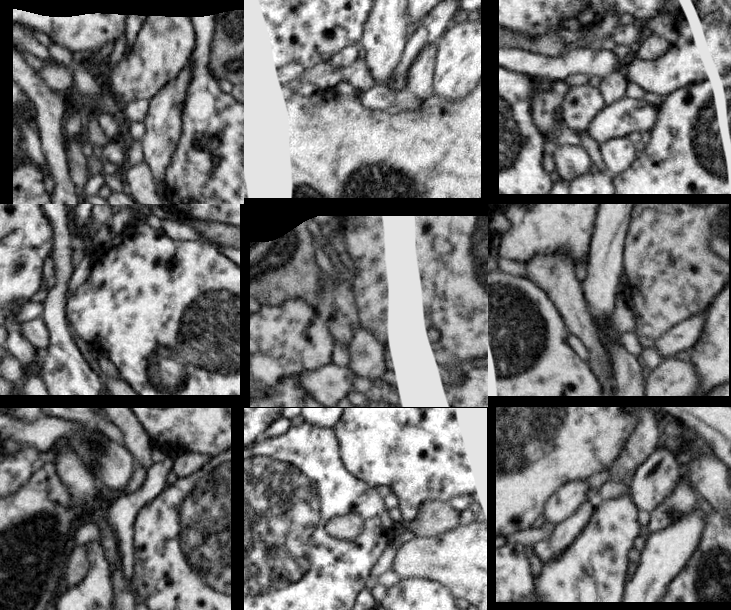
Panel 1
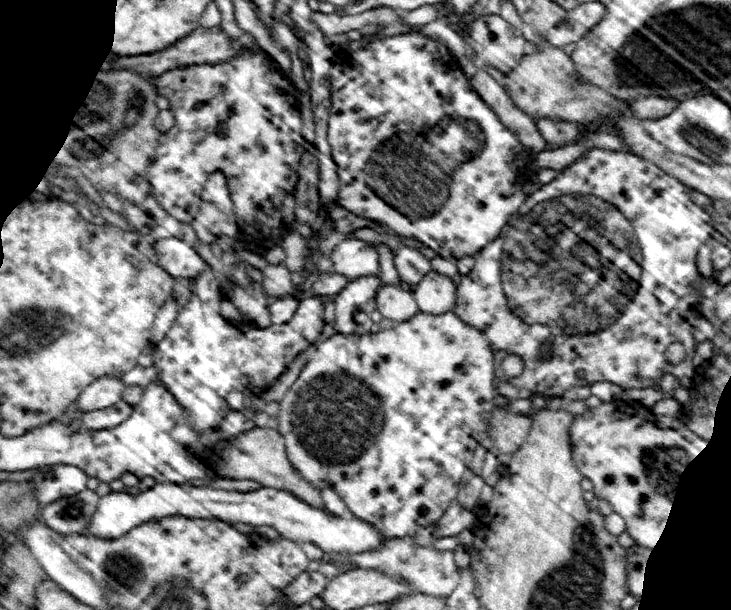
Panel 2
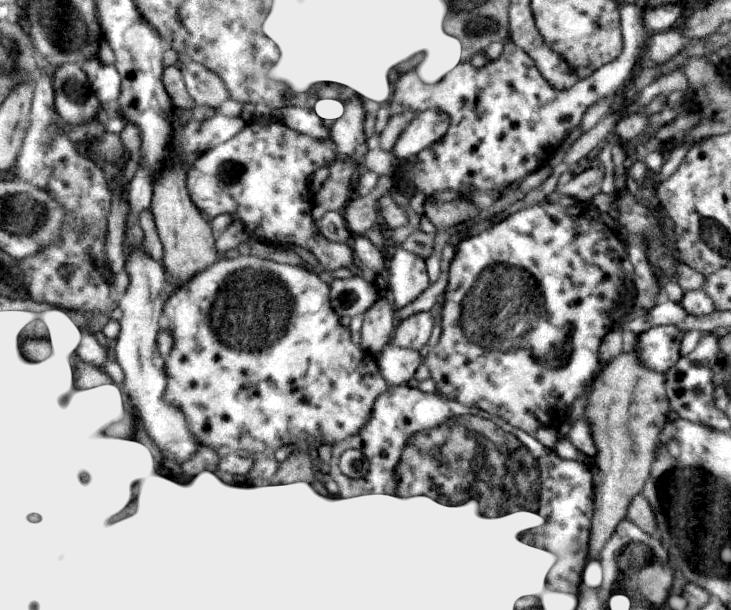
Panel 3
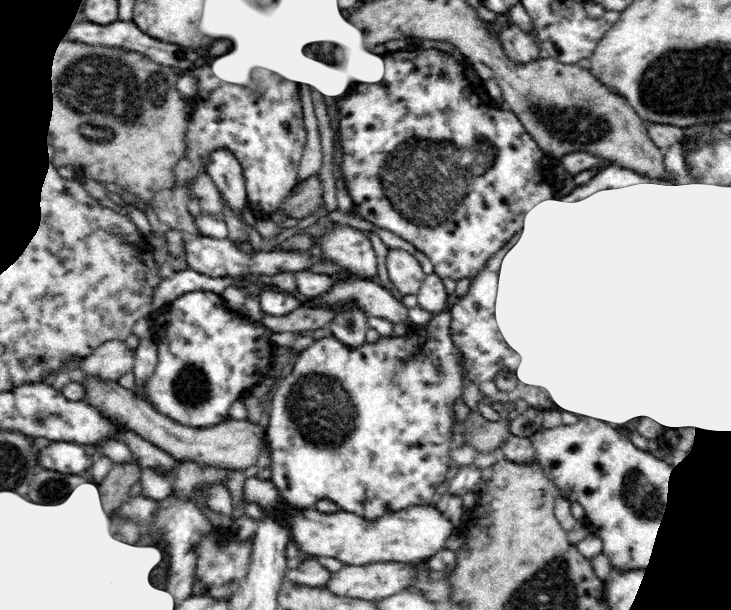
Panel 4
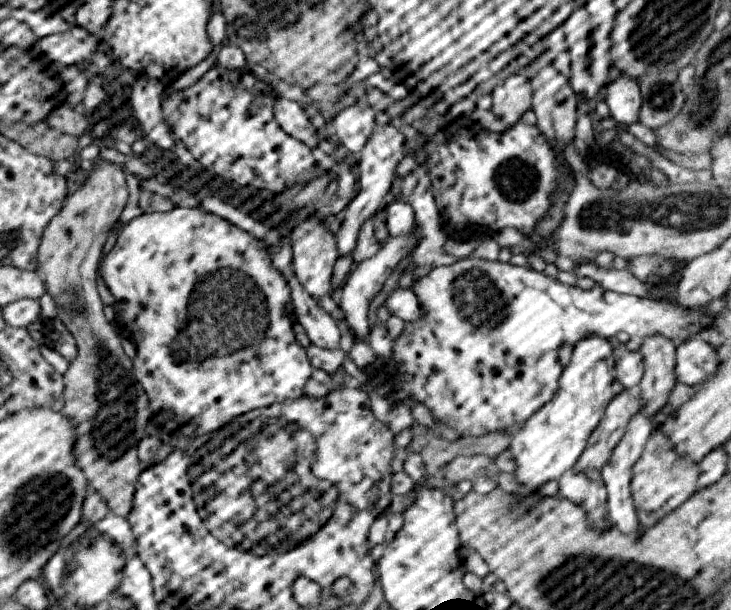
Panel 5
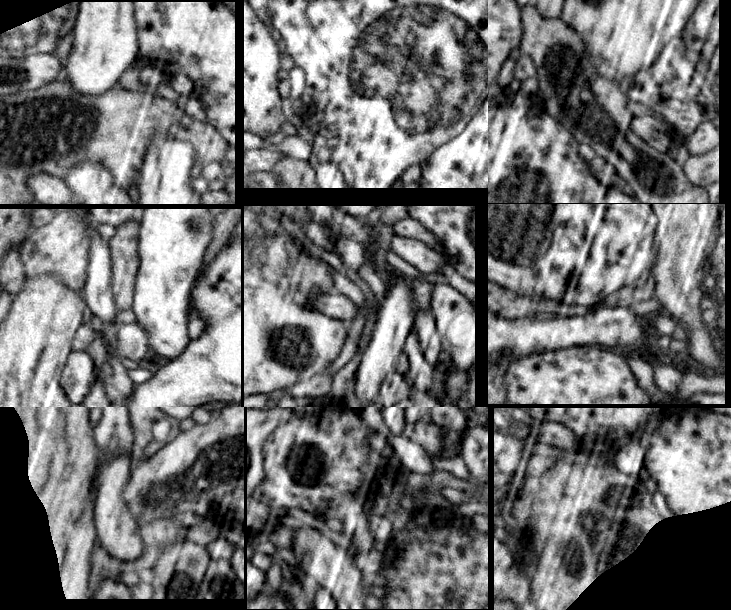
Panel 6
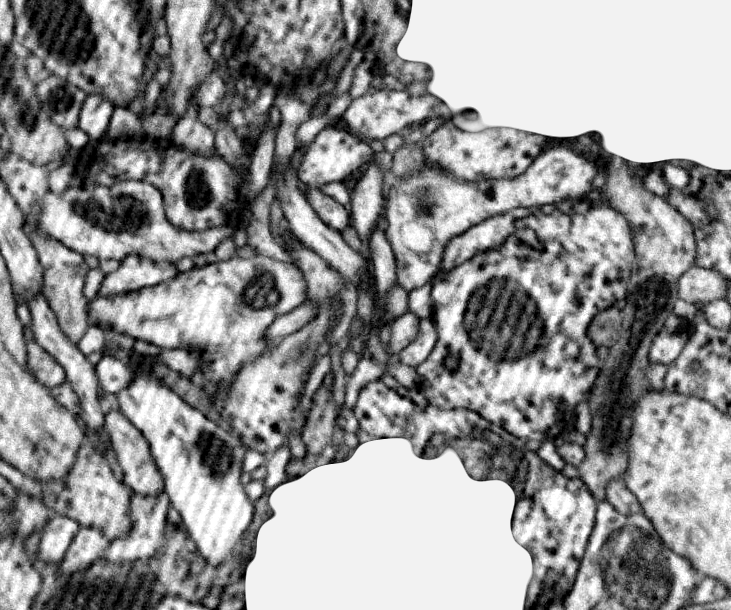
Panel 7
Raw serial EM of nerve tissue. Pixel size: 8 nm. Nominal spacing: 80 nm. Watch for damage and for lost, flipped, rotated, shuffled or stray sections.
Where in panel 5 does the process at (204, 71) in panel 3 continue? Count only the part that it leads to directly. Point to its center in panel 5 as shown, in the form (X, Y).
(511, 95)

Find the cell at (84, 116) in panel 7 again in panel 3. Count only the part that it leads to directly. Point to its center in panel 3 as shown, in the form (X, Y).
(107, 83)

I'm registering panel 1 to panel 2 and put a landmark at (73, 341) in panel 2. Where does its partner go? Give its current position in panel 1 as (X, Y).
(518, 461)

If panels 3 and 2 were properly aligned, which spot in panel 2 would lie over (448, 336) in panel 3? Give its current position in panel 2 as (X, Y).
(421, 236)

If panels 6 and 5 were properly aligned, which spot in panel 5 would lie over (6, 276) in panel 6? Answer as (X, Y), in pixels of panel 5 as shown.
(714, 482)

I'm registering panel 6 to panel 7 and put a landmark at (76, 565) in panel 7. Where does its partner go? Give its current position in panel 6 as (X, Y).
(21, 172)

